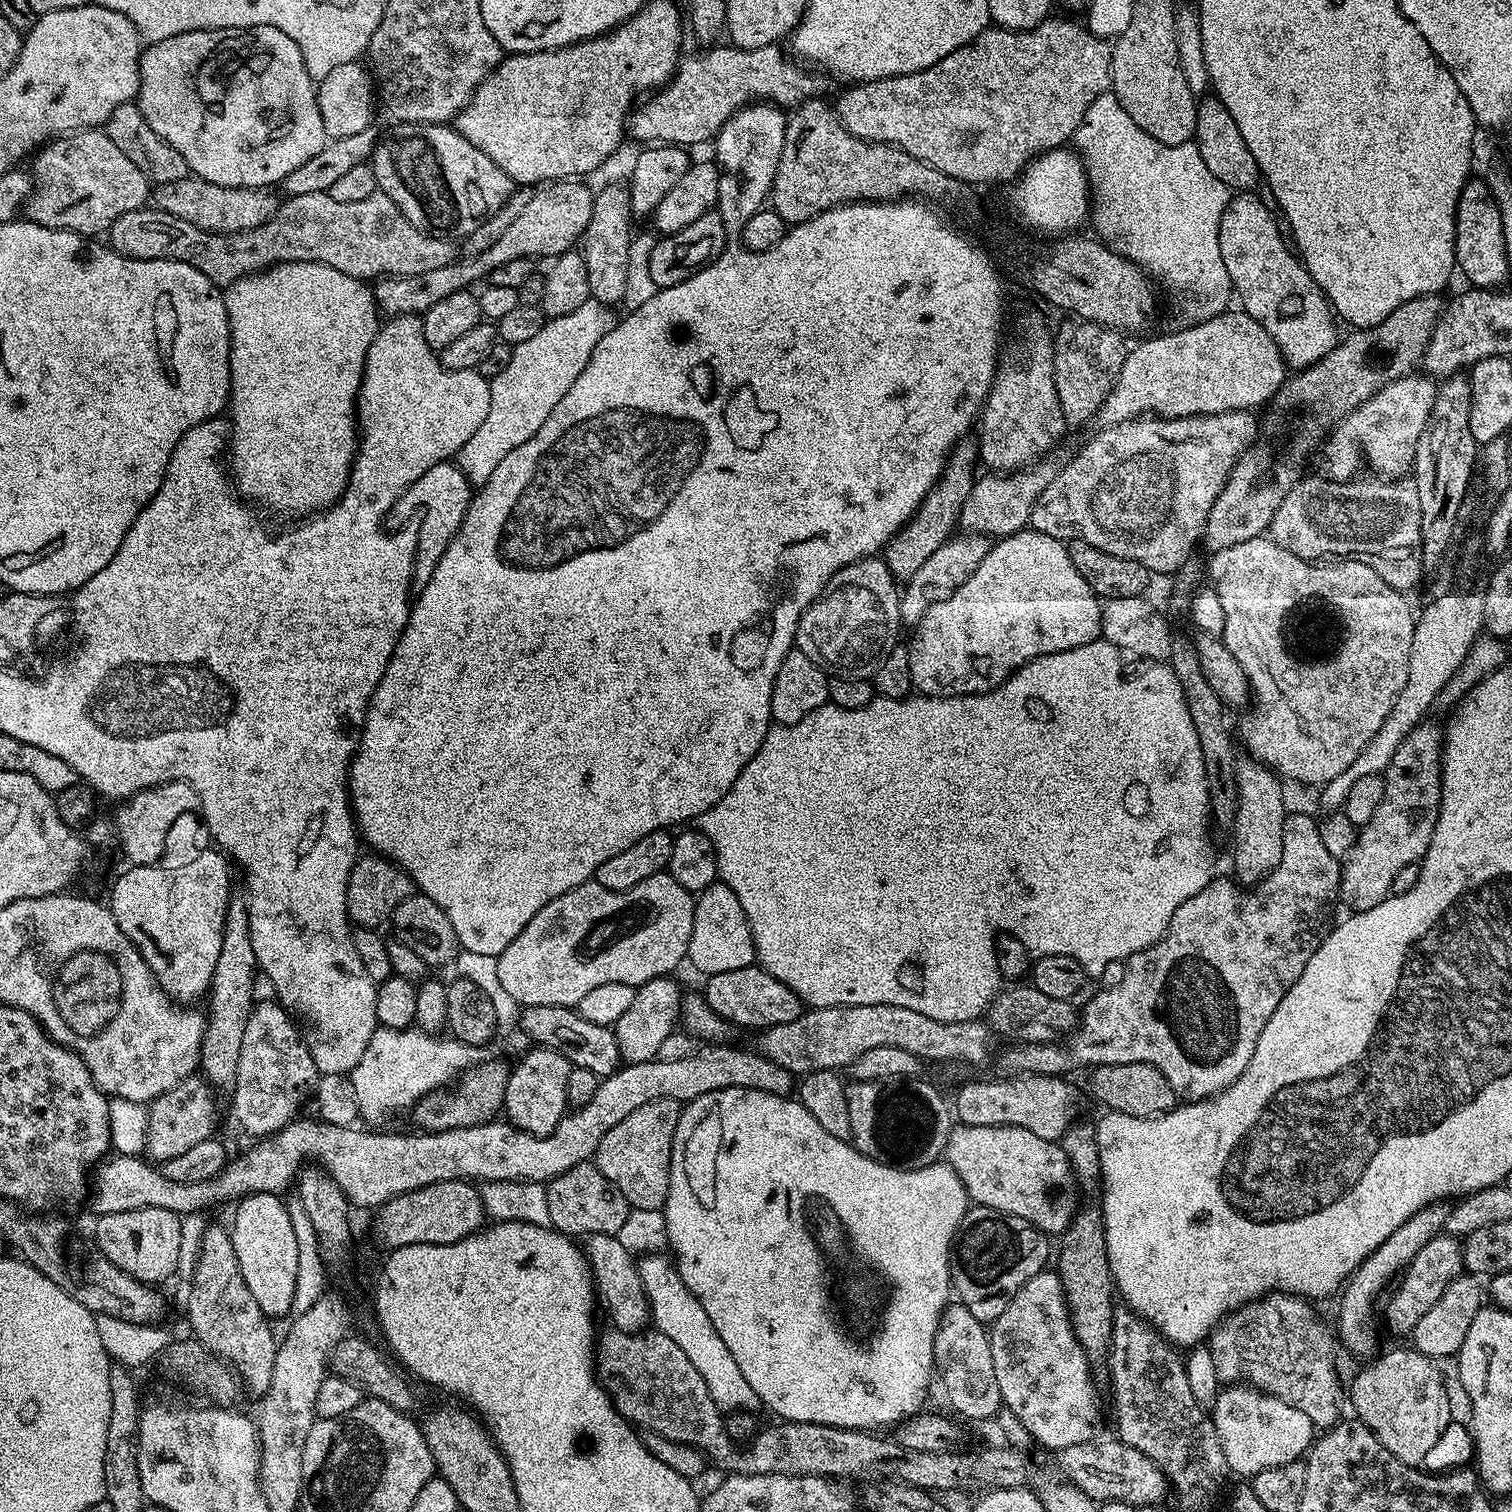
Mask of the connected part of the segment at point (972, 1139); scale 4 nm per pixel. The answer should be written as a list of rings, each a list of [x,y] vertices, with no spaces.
[[[957,1123],[948,1139],[946,1162],[958,1174],[973,1205],[1026,1218],[1026,1222],[1030,1222],[1038,1231],[1045,1234],[1053,1234],[1052,1232],[1063,1234],[1076,1216],[1078,1207],[1076,1175],[1070,1171],[1068,1155],[1061,1150],[1057,1141],[1038,1138],[1038,1134],[1030,1134],[1030,1130],[1022,1130],[1013,1124],[970,1126]]]

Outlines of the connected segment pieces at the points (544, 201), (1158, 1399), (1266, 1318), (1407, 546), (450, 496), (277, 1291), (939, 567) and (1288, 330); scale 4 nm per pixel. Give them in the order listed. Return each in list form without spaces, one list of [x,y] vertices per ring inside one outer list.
[[[576,178],[557,180],[547,186],[537,187],[530,202],[526,202],[522,214],[518,214],[513,224],[502,233],[502,238],[498,238],[494,246],[482,250],[482,254],[469,256],[446,266],[438,266],[438,270],[426,270],[426,274],[377,279],[374,284],[376,307],[388,318],[407,312],[423,314],[430,310],[430,306],[434,306],[434,302],[442,302],[442,298],[450,298],[450,294],[465,291],[472,286],[468,284],[482,279],[483,276],[485,279],[491,272],[498,270],[498,266],[514,262],[514,258],[555,258],[563,252],[573,251],[581,243],[586,226],[590,222],[593,199],[593,189],[588,189],[584,182]]]
[[[1120,1306],[1113,1311],[1111,1346],[1106,1364],[1107,1367],[1110,1366],[1112,1378],[1117,1437],[1155,1462],[1168,1477],[1175,1496],[1177,1494],[1186,1509],[1200,1510],[1208,1507],[1230,1473],[1216,1427],[1189,1387],[1183,1355],[1144,1317],[1126,1306]]]
[[[1269,1292],[1260,1300],[1251,1300],[1235,1312],[1229,1312],[1212,1330],[1206,1341],[1206,1347],[1214,1358],[1217,1367],[1217,1378],[1224,1386],[1237,1382],[1278,1398],[1294,1410],[1302,1410],[1306,1418],[1317,1429],[1327,1430],[1341,1419],[1340,1413],[1340,1376],[1336,1373],[1337,1341],[1334,1332],[1320,1321],[1320,1316],[1305,1297],[1293,1296],[1290,1292]]]
[[[1367,475],[1343,482],[1323,478],[1293,483],[1272,518],[1270,538],[1303,560],[1357,560],[1374,569],[1390,586],[1409,590],[1426,572],[1422,562],[1422,506],[1418,504],[1416,481]]]
[[[445,462],[438,466],[430,466],[430,470],[426,470],[426,474],[422,474],[422,478],[418,478],[418,482],[408,487],[401,494],[400,499],[393,504],[391,512],[386,517],[389,525],[414,515],[419,508],[424,511],[420,516],[420,528],[415,529],[416,561],[412,571],[413,589],[424,588],[426,582],[430,582],[438,562],[442,562],[442,554],[446,554],[446,546],[450,546],[454,534],[458,534],[466,518],[466,510],[470,506],[473,495],[474,488],[469,484],[466,474],[462,474],[456,463]]]
[[[255,1192],[252,1196],[245,1196],[235,1205],[236,1217],[232,1220],[232,1234],[230,1232],[230,1241],[238,1256],[246,1286],[268,1318],[284,1316],[288,1311],[293,1311],[298,1286],[298,1237],[294,1234],[294,1222],[288,1213],[288,1204],[280,1200],[283,1199],[275,1192]]]
[[[956,534],[947,540],[918,570],[918,574],[911,576],[903,585],[900,592],[900,623],[904,626],[915,626],[920,619],[934,606],[934,602],[942,602],[978,570],[982,558],[986,558],[990,547],[989,537],[981,534]]]
[[[1240,192],[1229,199],[1222,214],[1222,221],[1219,222],[1218,246],[1226,272],[1230,275],[1233,293],[1237,301],[1241,302],[1241,309],[1259,321],[1274,338],[1281,356],[1289,367],[1302,370],[1316,364],[1339,343],[1340,336],[1336,334],[1336,320],[1331,305],[1311,274],[1305,270],[1303,261],[1289,246],[1287,239],[1280,234],[1275,215],[1266,210],[1255,193]]]

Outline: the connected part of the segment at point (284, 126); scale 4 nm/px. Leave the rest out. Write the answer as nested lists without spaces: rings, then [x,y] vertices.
[[[254,26],[253,28],[211,28],[210,30],[194,30],[186,34],[174,34],[170,38],[162,38],[162,42],[148,44],[140,54],[140,94],[138,103],[146,122],[150,122],[150,130],[158,134],[188,163],[189,173],[200,176],[206,182],[214,182],[223,188],[267,188],[279,185],[286,174],[291,174],[302,162],[314,158],[318,150],[326,142],[326,133],[322,114],[318,110],[316,97],[317,85],[306,70],[306,62],[302,58],[302,50],[298,50],[298,42],[294,38],[282,34],[282,30],[274,30],[274,26]]]

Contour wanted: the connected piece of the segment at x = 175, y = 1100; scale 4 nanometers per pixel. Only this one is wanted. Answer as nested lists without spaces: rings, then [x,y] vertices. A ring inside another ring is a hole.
[[[203,1075],[188,1076],[178,1086],[166,1090],[157,1100],[147,1105],[148,1110],[148,1143],[146,1156],[149,1161],[163,1162],[186,1150],[198,1146],[198,1142],[213,1139],[216,1128],[216,1100],[214,1089]]]

